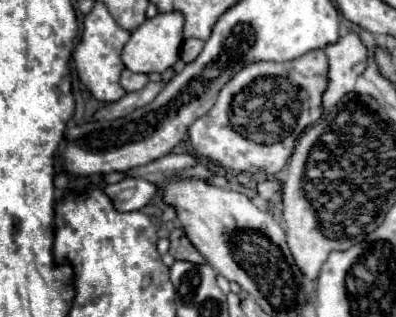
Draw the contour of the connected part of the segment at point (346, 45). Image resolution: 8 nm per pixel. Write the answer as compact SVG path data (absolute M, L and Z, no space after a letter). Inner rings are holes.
M347 32L337 42L325 46L329 58L329 88L323 94L323 106L335 106L355 86L355 80L367 68L367 48L357 32Z

